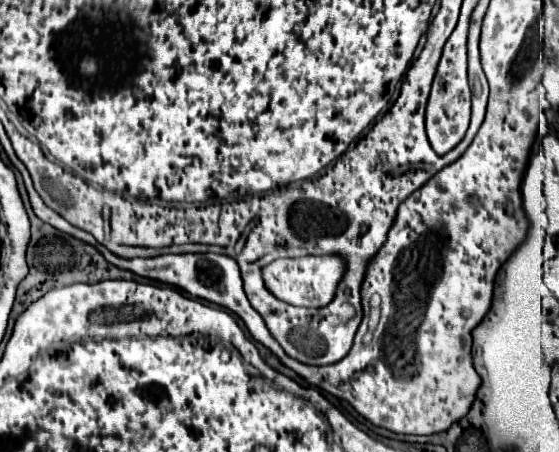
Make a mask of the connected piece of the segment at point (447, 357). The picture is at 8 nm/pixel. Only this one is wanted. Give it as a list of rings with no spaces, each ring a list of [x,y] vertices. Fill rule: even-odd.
[[[484,55],[482,67],[490,83],[490,99],[482,127],[460,159],[438,171],[438,175],[400,203],[384,245],[366,267],[368,273],[360,289],[364,317],[352,349],[344,359],[326,367],[302,365],[276,347],[262,317],[250,307],[242,291],[240,269],[232,257],[188,253],[152,259],[122,259],[112,255],[90,233],[82,233],[58,217],[58,213],[50,211],[28,181],[26,191],[30,205],[38,219],[96,247],[108,263],[140,277],[174,285],[192,297],[230,309],[244,321],[250,335],[270,349],[286,367],[296,371],[310,385],[320,387],[338,399],[346,399],[372,425],[404,435],[434,435],[466,417],[476,399],[480,375],[472,367],[470,333],[490,311],[494,277],[500,265],[524,243],[530,229],[530,221],[522,207],[520,183],[528,169],[530,149],[538,133],[540,109],[536,101],[536,83],[540,79],[536,77],[534,89],[530,87],[528,91],[520,87],[522,79],[536,69],[524,65],[524,69],[514,69],[506,77],[494,75],[494,57]],[[374,293],[382,297],[382,315],[372,341],[364,345],[362,337],[368,331],[370,311],[368,301]]]

